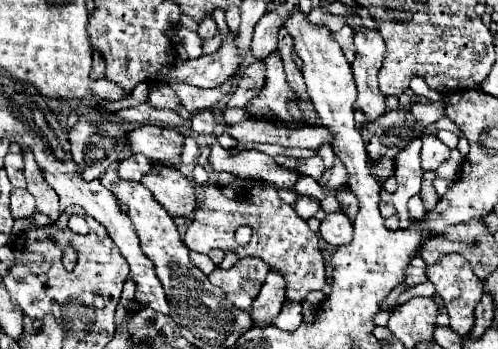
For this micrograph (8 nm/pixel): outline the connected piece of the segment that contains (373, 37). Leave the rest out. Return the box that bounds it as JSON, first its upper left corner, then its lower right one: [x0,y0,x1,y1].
[351,28,387,122]

